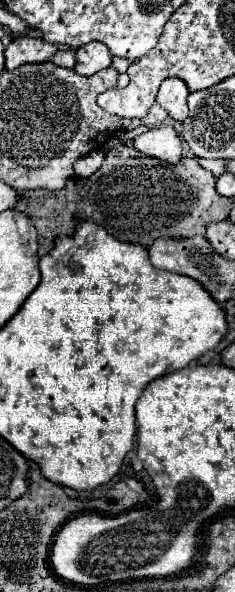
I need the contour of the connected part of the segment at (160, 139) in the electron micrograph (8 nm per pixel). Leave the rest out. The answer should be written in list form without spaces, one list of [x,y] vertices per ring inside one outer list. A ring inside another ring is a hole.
[[[158,127],[142,133],[134,139],[134,147],[148,157],[156,157],[168,163],[182,161],[182,143],[172,127]]]

